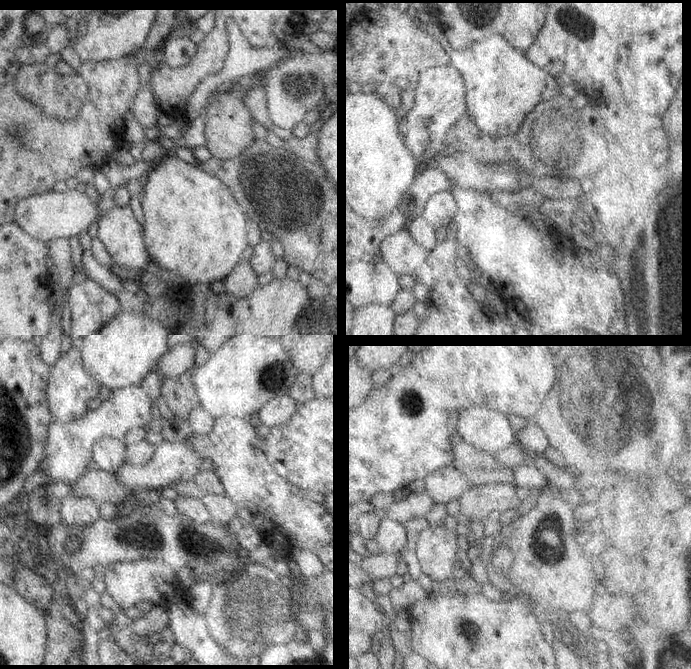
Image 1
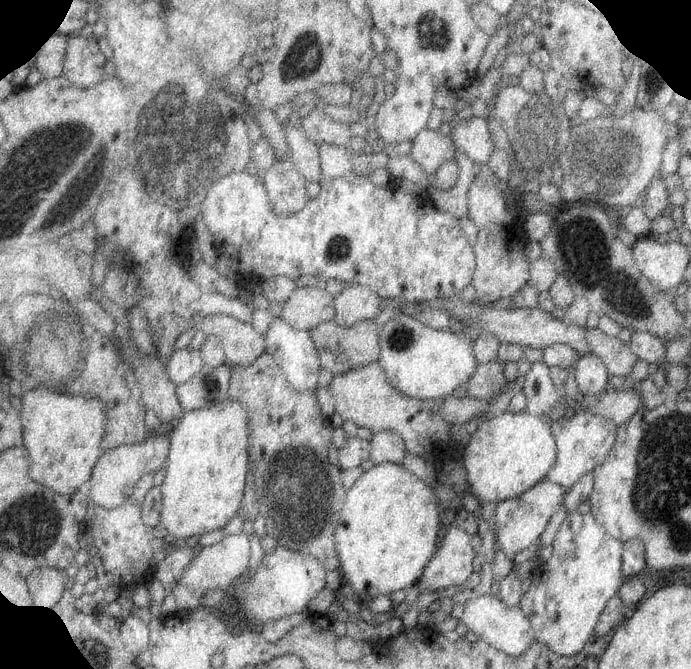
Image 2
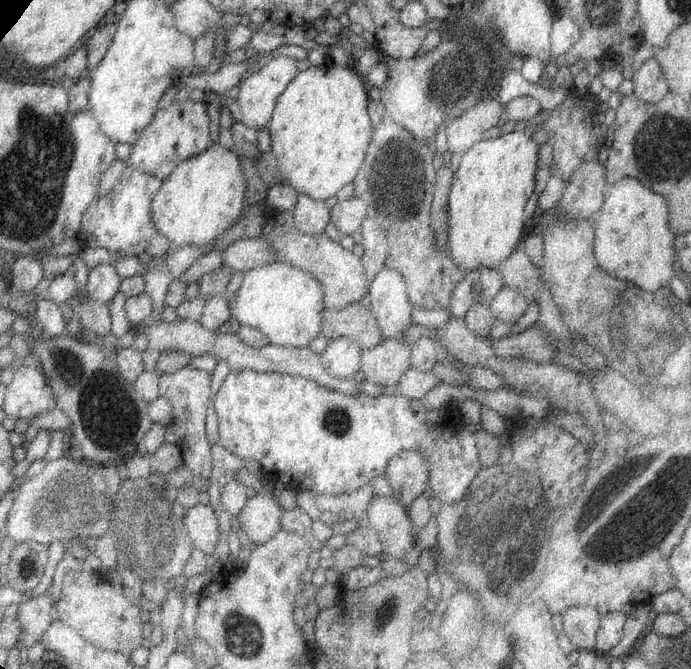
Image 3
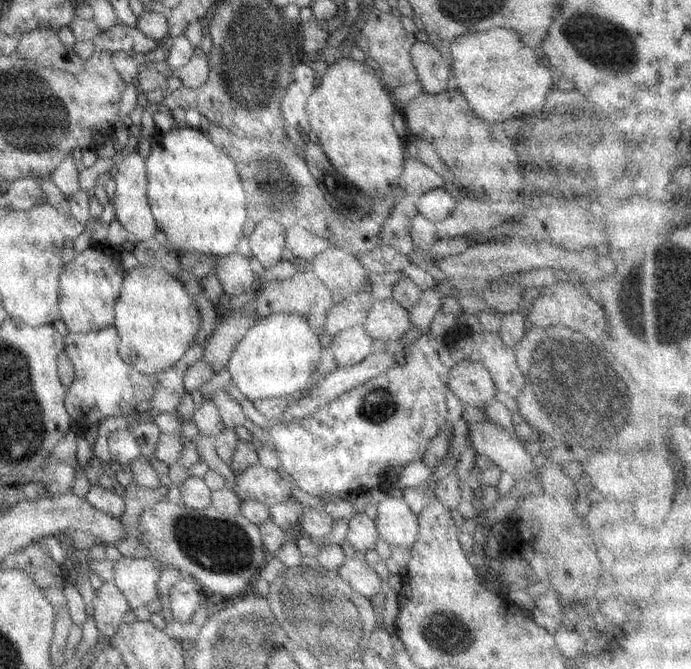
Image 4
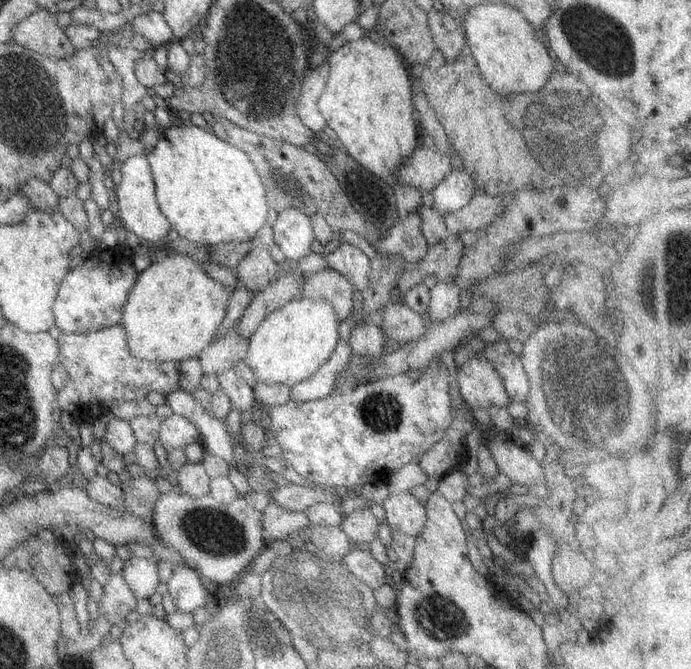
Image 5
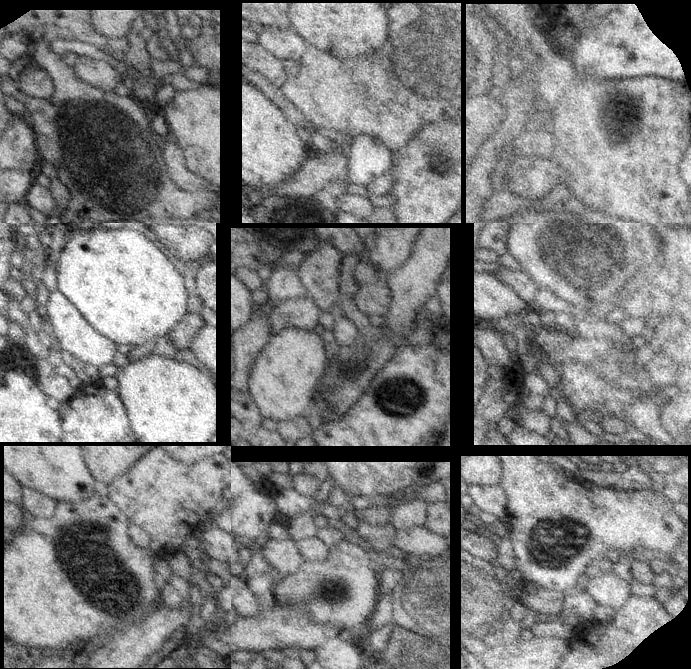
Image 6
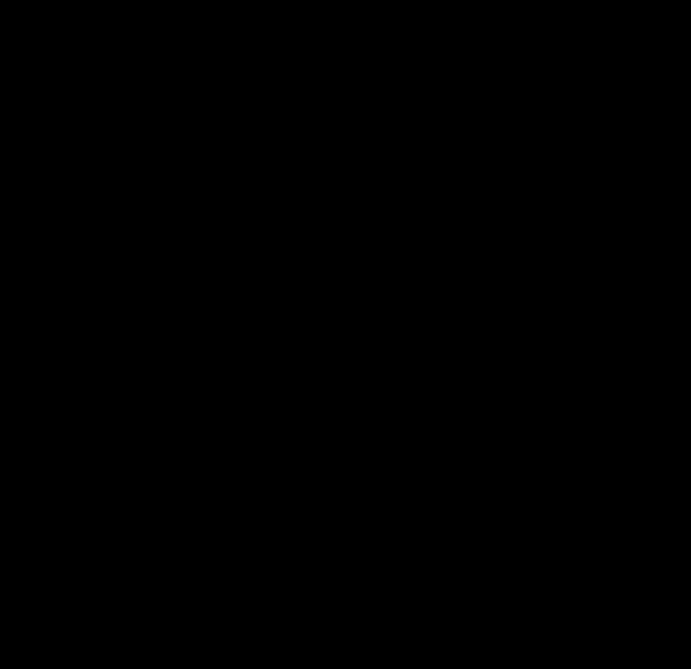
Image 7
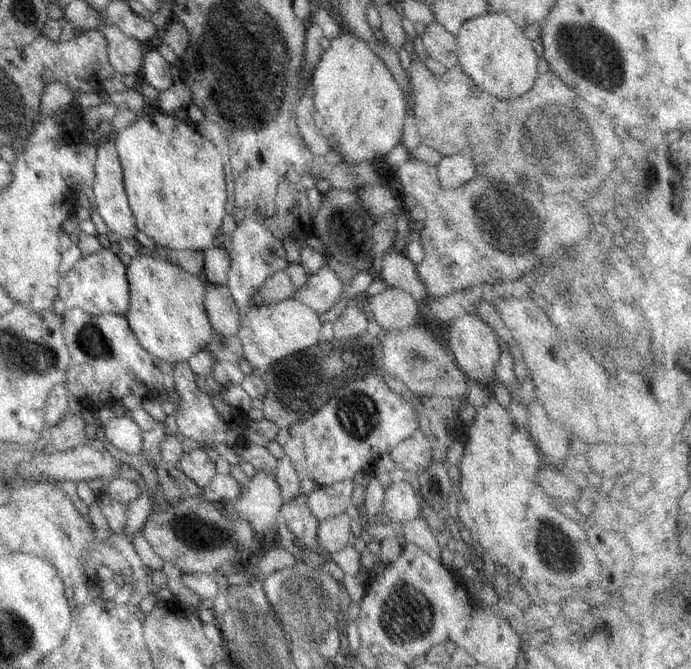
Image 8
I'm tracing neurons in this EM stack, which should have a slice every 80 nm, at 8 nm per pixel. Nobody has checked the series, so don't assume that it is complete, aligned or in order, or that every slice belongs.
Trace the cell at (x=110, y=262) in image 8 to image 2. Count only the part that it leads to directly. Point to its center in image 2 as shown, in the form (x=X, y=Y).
(x=521, y=522)

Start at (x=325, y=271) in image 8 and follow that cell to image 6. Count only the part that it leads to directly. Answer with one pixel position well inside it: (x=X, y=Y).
(x=301, y=314)

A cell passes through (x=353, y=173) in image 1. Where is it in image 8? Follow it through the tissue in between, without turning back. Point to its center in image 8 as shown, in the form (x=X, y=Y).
(x=355, y=102)

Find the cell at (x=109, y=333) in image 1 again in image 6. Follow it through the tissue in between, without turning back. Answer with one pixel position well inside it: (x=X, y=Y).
(x=172, y=408)

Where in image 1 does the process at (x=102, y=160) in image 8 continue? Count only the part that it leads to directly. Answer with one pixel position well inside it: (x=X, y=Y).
(x=119, y=231)

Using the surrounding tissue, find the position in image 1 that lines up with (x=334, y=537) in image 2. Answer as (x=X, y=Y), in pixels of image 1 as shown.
(x=228, y=183)

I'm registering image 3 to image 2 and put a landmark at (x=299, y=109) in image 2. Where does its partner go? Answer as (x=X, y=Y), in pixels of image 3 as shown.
(x=387, y=565)

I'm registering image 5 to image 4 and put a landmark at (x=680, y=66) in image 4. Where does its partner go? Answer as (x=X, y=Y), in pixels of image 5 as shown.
(x=674, y=65)

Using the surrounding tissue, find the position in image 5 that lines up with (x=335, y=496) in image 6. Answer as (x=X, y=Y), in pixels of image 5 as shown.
(x=267, y=458)

